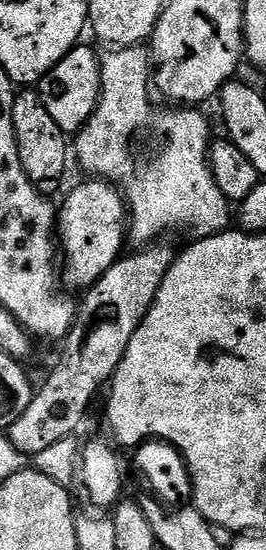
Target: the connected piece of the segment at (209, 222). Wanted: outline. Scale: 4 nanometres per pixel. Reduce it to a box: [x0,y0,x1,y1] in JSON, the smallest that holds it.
[74,46,230,244]

